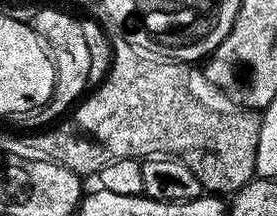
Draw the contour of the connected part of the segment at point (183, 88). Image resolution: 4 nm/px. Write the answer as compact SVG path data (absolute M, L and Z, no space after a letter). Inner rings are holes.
M116 35L110 41L110 48L113 53L111 67L103 83L62 122L43 130L40 136L27 136L17 144L17 150L23 156L52 160L54 164L73 170L80 178L94 177L106 164L121 158L142 161L153 156L172 156L185 162L185 166L197 174L201 186L211 194L234 194L253 179L256 175L260 121L254 111L234 104L212 81L211 85L195 69L198 67L190 63L166 60L156 52L141 50L121 35Z

